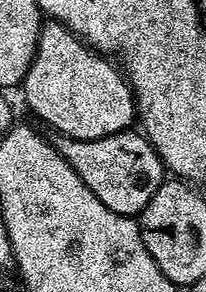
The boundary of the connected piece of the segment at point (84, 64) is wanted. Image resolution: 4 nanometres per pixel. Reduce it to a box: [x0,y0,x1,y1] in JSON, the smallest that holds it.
[23,21,135,141]

